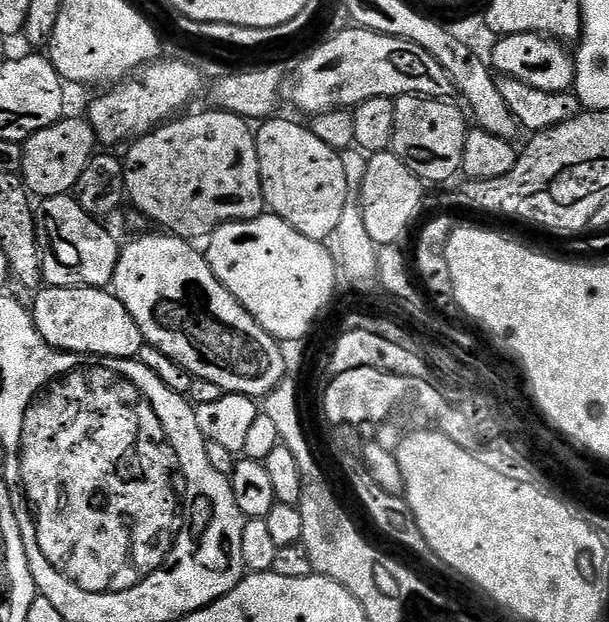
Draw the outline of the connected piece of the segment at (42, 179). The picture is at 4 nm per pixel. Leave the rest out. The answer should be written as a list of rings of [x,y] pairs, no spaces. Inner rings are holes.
[[[65,116],[50,128],[42,128],[42,132],[34,132],[22,144],[19,177],[24,183],[24,189],[29,195],[40,200],[75,191],[78,176],[82,176],[86,164],[90,164],[92,155],[97,153],[97,150],[98,143],[94,132],[83,117]]]

